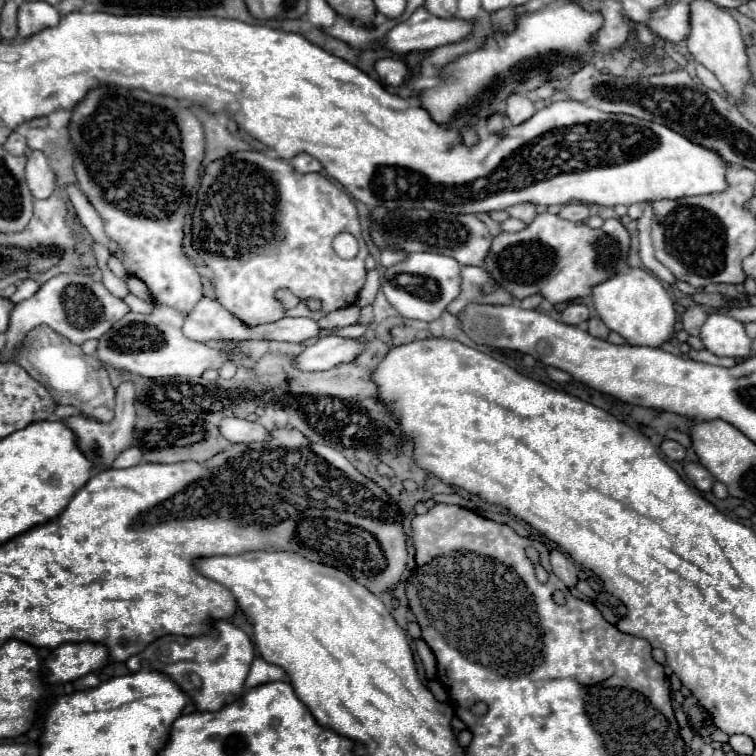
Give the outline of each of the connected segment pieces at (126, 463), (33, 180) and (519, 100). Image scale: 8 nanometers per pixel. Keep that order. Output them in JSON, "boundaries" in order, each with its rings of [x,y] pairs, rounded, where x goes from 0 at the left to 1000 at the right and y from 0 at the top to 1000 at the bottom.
{"boundaries":[[[[171,591],[171,597],[160,597],[160,602],[144,618],[176,618],[187,612],[187,597],[181,591]]],[[[54,200],[36,202],[36,224],[33,224],[38,253],[46,263],[62,263],[73,250],[73,229],[65,218],[65,210]]],[[[676,126],[671,131],[671,157],[676,165],[694,163],[694,157],[702,157],[708,152],[708,139],[692,126]]]]}

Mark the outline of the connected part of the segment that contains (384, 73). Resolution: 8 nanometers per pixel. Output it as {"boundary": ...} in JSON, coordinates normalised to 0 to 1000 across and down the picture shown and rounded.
{"boundary":[[[509,75],[509,78],[496,81],[496,94],[499,94],[504,110],[517,112],[517,115],[530,112],[536,99],[538,99],[536,83],[530,78],[525,78],[525,75]]]}

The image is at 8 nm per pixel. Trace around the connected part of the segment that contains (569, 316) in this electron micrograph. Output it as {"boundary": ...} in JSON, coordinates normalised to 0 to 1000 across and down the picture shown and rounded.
{"boundary":[[[755,401],[742,414],[742,425],[750,427],[750,430],[766,430],[766,427],[771,427],[776,422],[779,422],[779,409],[774,403],[769,403],[769,401]]]}

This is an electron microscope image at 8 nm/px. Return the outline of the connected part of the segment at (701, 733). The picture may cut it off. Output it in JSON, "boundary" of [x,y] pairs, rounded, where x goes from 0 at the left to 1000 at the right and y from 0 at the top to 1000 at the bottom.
{"boundary":[[[919,930],[911,938],[911,943],[909,943],[909,959],[914,962],[917,972],[922,972],[922,975],[938,975],[940,970],[948,967],[948,959],[943,956],[940,943],[933,935],[927,935],[925,930]]]}

